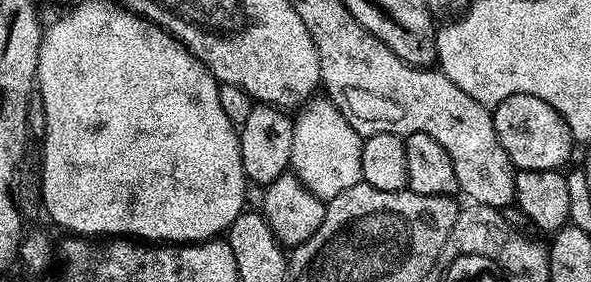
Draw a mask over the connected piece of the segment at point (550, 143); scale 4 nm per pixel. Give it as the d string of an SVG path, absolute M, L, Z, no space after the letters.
M517 93L513 97L505 97L493 108L497 137L505 149L505 153L519 169L541 169L542 171L558 171L563 162L571 155L573 140L569 125L541 97L533 97L529 93Z

